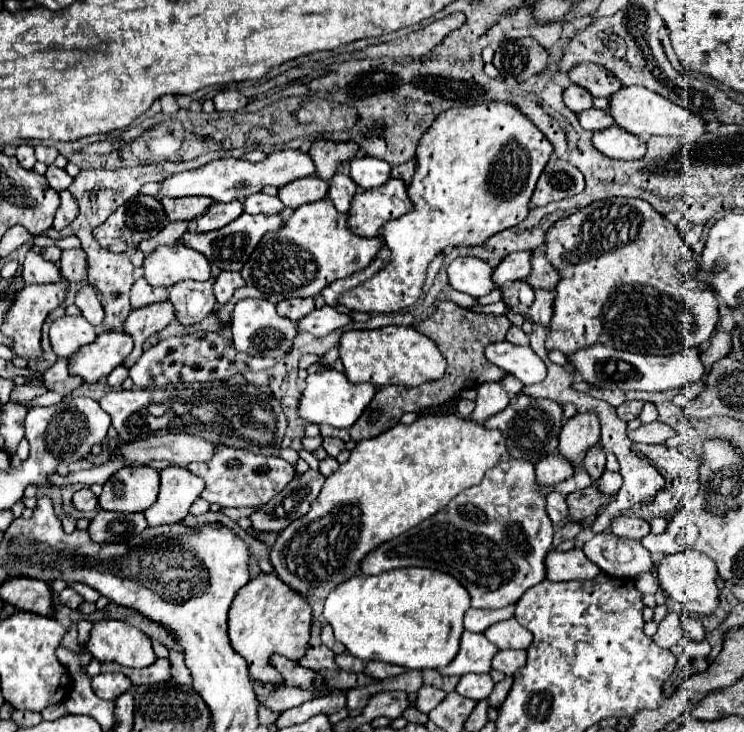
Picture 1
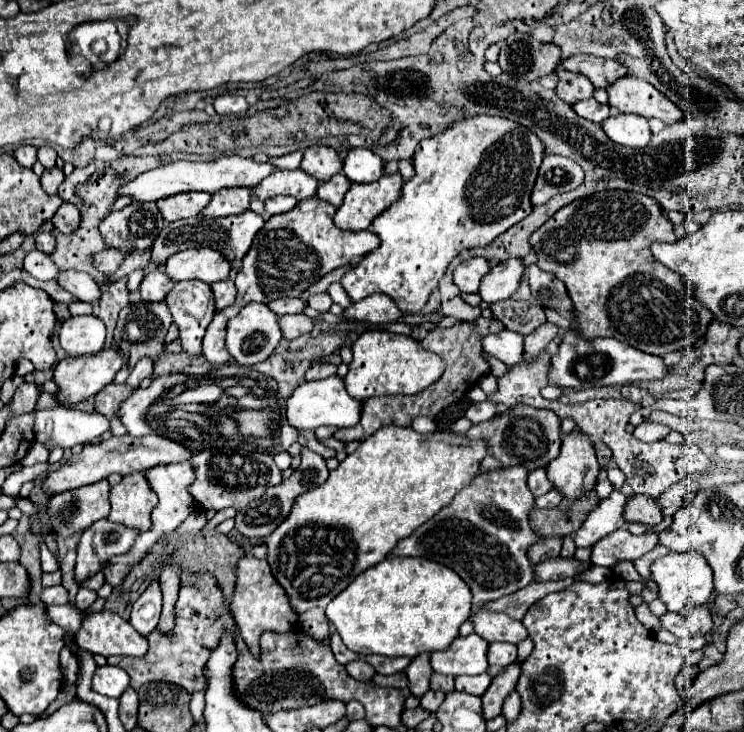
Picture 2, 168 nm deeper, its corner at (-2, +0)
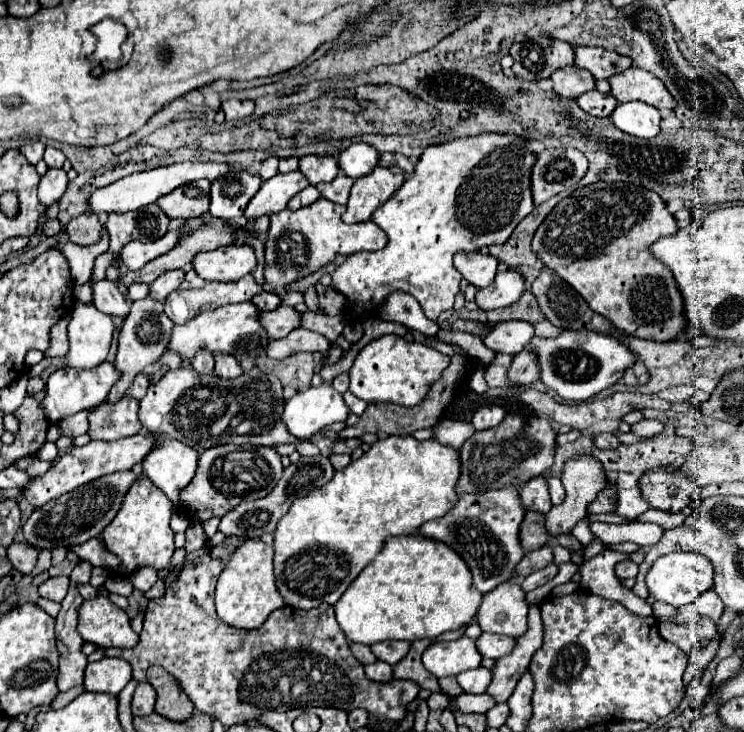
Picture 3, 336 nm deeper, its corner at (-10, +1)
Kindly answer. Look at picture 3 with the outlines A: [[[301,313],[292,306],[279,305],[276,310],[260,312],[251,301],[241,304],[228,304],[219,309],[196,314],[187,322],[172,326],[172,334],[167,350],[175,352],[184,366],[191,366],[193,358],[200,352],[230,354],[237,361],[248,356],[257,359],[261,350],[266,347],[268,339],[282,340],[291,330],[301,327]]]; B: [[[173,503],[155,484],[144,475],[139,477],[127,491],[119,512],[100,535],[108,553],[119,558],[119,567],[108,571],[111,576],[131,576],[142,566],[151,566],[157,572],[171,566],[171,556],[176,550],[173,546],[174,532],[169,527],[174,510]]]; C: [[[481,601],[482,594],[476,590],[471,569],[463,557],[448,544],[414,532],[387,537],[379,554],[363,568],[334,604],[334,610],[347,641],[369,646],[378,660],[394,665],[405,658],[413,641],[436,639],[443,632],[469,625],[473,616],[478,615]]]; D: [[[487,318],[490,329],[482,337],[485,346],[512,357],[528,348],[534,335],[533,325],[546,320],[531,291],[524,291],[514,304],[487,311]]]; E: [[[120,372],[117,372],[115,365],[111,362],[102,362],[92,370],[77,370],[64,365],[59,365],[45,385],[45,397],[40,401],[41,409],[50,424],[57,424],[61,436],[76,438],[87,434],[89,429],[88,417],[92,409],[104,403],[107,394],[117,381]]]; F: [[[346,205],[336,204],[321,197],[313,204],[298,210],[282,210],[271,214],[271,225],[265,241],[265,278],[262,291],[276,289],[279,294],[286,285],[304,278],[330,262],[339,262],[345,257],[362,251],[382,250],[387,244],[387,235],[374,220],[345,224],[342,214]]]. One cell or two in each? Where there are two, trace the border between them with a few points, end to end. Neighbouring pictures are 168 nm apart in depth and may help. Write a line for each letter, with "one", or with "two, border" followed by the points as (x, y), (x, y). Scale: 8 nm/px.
A: two, border (260, 312), (258, 322), (268, 338)
B: one
C: two, border (411, 642), (409, 640), (385, 640), (377, 641), (370, 647)
D: two, border (490, 325), (507, 319), (523, 319), (532, 325)
E: two, border (91, 409), (87, 408), (76, 411), (55, 422)
F: one

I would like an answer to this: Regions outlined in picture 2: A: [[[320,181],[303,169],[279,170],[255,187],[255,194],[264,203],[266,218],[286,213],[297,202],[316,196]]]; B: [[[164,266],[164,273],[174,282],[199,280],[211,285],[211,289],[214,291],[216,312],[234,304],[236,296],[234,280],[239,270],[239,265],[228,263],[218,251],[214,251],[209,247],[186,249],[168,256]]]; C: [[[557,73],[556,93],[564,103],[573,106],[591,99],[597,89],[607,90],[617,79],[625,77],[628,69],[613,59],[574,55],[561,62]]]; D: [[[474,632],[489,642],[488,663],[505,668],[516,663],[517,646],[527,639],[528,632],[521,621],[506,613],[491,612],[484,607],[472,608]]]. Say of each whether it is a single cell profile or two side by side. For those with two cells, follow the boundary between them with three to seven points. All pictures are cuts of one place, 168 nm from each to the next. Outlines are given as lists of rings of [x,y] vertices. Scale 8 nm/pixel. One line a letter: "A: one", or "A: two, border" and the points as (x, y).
A: two, border (262, 200), (269, 196), (289, 195), (298, 201)
B: two, border (233, 265), (229, 269), (229, 274), (226, 278), (218, 280), (211, 285)
C: two, border (559, 68), (564, 67), (567, 70), (579, 72), (596, 89)
D: two, border (490, 644), (495, 641), (505, 641), (511, 642), (515, 646)

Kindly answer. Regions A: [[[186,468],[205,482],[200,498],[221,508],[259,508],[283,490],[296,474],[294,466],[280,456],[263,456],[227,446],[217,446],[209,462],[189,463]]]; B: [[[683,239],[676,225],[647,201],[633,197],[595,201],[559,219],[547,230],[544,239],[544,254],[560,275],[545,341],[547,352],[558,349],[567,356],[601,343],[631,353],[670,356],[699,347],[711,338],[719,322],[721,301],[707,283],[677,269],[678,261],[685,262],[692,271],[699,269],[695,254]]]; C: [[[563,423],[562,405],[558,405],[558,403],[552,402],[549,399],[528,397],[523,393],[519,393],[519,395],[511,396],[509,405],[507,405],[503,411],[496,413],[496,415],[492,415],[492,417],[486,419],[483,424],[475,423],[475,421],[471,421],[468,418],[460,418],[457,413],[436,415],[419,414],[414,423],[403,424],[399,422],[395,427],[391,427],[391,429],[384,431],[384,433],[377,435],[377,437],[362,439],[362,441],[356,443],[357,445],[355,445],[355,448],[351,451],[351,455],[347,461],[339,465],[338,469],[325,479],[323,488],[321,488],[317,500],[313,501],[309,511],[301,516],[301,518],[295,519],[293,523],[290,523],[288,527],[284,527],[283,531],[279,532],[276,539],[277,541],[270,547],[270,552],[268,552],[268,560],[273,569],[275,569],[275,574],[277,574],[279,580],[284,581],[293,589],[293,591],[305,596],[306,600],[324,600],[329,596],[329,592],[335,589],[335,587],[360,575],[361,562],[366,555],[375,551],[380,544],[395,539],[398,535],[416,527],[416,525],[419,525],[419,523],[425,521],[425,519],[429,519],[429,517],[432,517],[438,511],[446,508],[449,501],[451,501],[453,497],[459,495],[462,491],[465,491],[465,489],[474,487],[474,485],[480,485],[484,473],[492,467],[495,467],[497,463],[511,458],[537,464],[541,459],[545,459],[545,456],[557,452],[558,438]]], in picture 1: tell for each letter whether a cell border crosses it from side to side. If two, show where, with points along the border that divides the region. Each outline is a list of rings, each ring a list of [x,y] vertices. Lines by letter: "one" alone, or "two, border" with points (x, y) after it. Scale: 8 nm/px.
A: one
B: one
C: two, border (481, 424), (487, 428), (496, 428), (503, 435), (508, 457)

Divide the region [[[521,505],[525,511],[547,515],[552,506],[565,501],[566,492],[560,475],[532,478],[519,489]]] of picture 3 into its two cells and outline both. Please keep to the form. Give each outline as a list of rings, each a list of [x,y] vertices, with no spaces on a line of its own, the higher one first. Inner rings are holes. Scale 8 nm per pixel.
[[[545,475],[532,478],[529,482],[526,482],[519,489],[519,496],[521,505],[525,511],[533,511],[547,515],[553,506],[548,493]]]
[[[560,475],[546,477],[546,482],[551,503],[553,503],[553,506],[560,505],[566,498],[565,488],[561,483]]]

